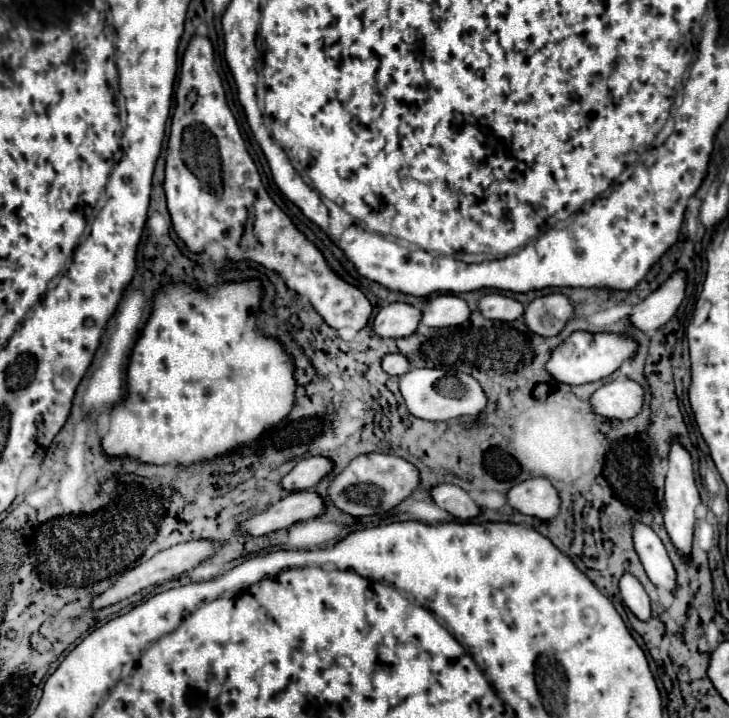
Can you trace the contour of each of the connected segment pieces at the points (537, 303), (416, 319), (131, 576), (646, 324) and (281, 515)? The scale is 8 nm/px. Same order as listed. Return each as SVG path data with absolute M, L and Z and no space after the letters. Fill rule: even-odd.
M552 293L534 299L524 311L524 321L530 327L530 331L542 337L554 337L564 329L572 313L572 301L562 293Z
M390 303L374 317L374 331L380 337L408 337L418 331L422 311L410 303Z
M198 539L198 541L188 541L188 543L180 543L180 545L174 545L170 549L164 549L160 553L156 553L150 561L144 561L140 563L138 567L134 567L130 573L126 573L124 577L120 577L114 587L110 587L106 593L98 595L94 601L92 601L92 607L94 609L102 609L106 605L112 605L112 603L118 603L126 597L132 597L134 593L140 593L142 589L146 587L152 587L152 585L160 585L164 581L170 581L170 579L176 579L180 577L182 573L186 571L192 571L196 565L200 565L202 561L206 559L212 559L218 551L218 541L214 539Z
M680 269L672 273L654 293L650 293L642 303L632 309L630 321L640 331L648 333L666 325L678 311L686 295L686 271Z
M314 489L298 491L298 493L290 493L276 505L268 507L264 513L258 513L258 515L250 517L248 521L244 521L242 531L250 533L254 537L268 535L278 529L288 529L294 523L308 521L310 517L312 519L320 517L320 515L324 515L324 511L326 511L324 499Z

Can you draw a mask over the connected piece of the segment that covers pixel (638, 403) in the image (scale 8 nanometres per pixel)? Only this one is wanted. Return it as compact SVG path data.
M632 379L604 383L592 395L592 407L598 415L608 419L632 419L644 407L644 389Z

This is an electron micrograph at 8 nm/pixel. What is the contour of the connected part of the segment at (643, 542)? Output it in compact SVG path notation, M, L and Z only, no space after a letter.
M634 523L634 547L640 555L640 561L656 587L676 593L676 571L674 565L660 541L660 537L646 525Z

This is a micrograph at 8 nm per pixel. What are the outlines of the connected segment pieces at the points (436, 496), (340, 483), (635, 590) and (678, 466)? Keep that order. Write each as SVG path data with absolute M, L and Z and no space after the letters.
M444 483L444 485L434 487L430 491L430 495L438 507L442 507L444 511L448 511L450 515L454 515L460 521L470 521L480 515L478 503L462 487Z
M368 453L350 461L350 465L332 481L328 493L338 509L350 513L354 517L362 515L382 515L396 505L400 505L406 497L410 497L420 485L420 471L404 461L402 457L384 455L384 453Z
M624 573L620 579L620 595L628 609L642 621L650 619L650 599L640 585L640 581L632 573Z
M674 437L670 445L670 455L668 455L668 475L666 475L666 495L668 495L668 509L664 511L664 525L666 531L676 545L680 555L688 555L692 547L692 531L694 531L694 511L696 505L700 503L696 479L694 479L694 467L692 467L692 457L690 453L682 447L682 443Z

